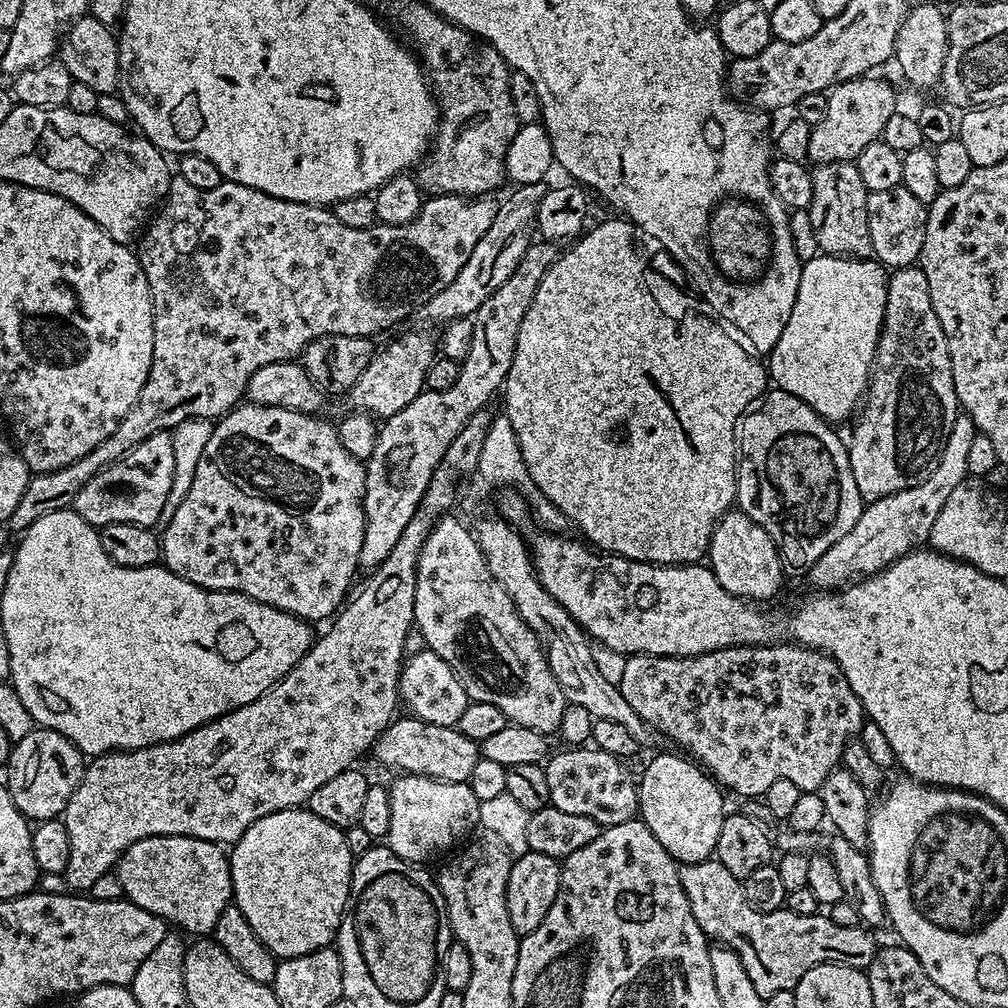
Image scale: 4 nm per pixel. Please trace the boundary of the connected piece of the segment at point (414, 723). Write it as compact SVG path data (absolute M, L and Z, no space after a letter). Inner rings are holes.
M415 718L400 719L393 719L392 723L388 725L388 729L376 739L374 756L377 756L386 767L393 768L393 773L396 774L425 776L426 778L434 778L442 782L454 782L455 784L468 783L470 774L474 774L474 766L478 766L478 762L482 758L482 748L477 741L466 738L466 734L462 734L455 727L434 726L430 722Z

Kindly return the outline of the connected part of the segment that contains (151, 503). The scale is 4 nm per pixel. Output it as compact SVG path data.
M171 431L159 432L142 442L122 460L88 480L78 492L74 510L93 528L99 530L114 522L152 526L160 520L174 486L174 442Z

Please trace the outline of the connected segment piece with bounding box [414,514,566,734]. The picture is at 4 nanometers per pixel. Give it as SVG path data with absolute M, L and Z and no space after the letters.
M449 514L437 523L424 549L424 554L420 557L420 571L416 581L416 601L414 602L415 627L418 629L418 636L420 632L421 638L428 643L425 644L427 651L438 654L438 658L445 660L456 671L456 676L464 683L464 689L469 701L490 702L490 706L498 706L498 710L502 710L502 714L506 714L508 721L520 724L523 728L529 728L535 732L543 732L545 734L559 733L566 701L562 686L558 686L558 682L550 670L548 659L544 653L544 647L541 646L540 639L536 637L534 630L530 630L530 626L526 626L526 622L522 622L514 602L510 602L510 594L506 594L506 590L500 585L498 578L494 578L494 574L490 574L490 566L486 566L486 558L478 546L473 529L469 525L467 528L462 521L455 520L454 517L455 515Z

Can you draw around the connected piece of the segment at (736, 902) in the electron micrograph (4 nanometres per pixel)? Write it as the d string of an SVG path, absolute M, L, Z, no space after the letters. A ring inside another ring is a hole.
M715 858L697 864L683 865L680 868L680 881L686 890L694 922L698 922L698 926L709 941L724 944L730 950L734 950L738 958L742 958L742 966L746 966L746 974L750 974L750 982L754 982L754 990L758 990L760 996L767 998L779 992L791 992L802 978L802 974L806 974L806 970L819 964L836 964L836 952L840 952L840 940L824 936L824 928L820 928L820 924L828 921L827 915L817 914L807 917L787 910L778 912L754 910L754 906L746 902L742 881L734 874L730 874L730 870L726 870L726 866L722 866Z

